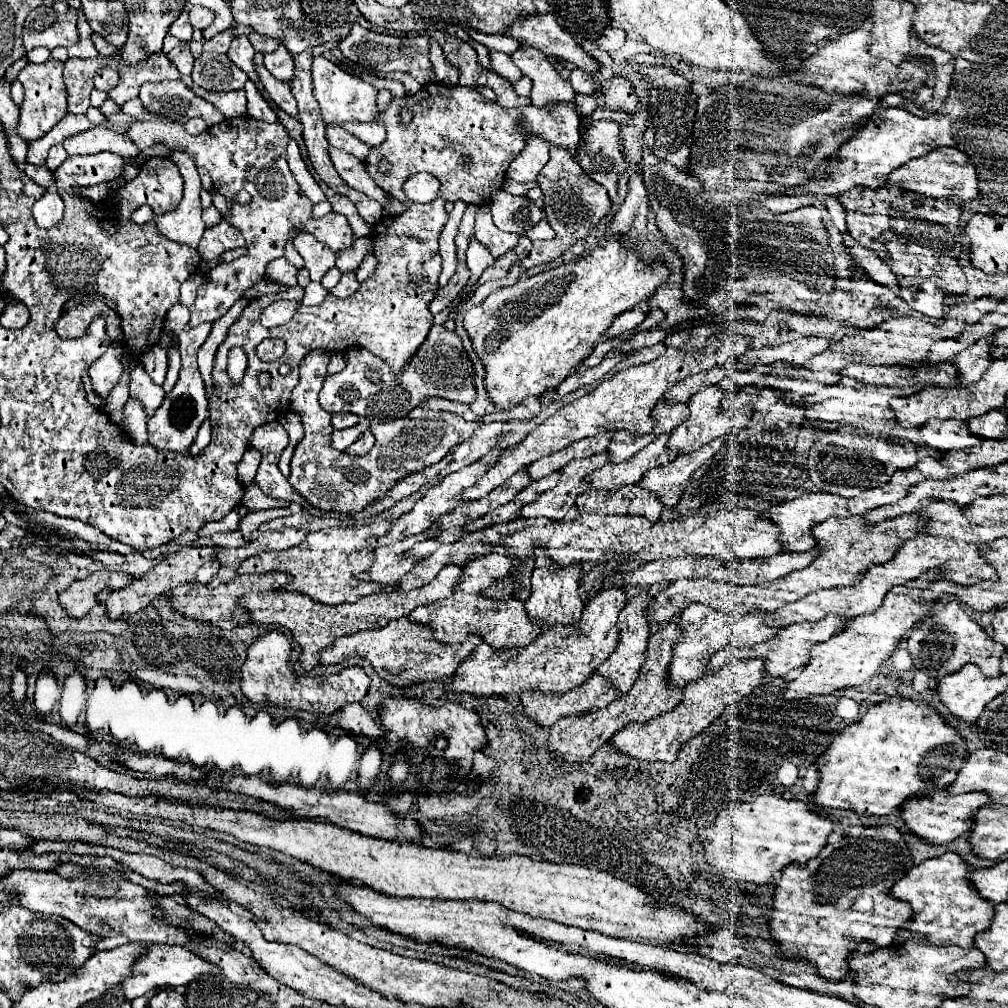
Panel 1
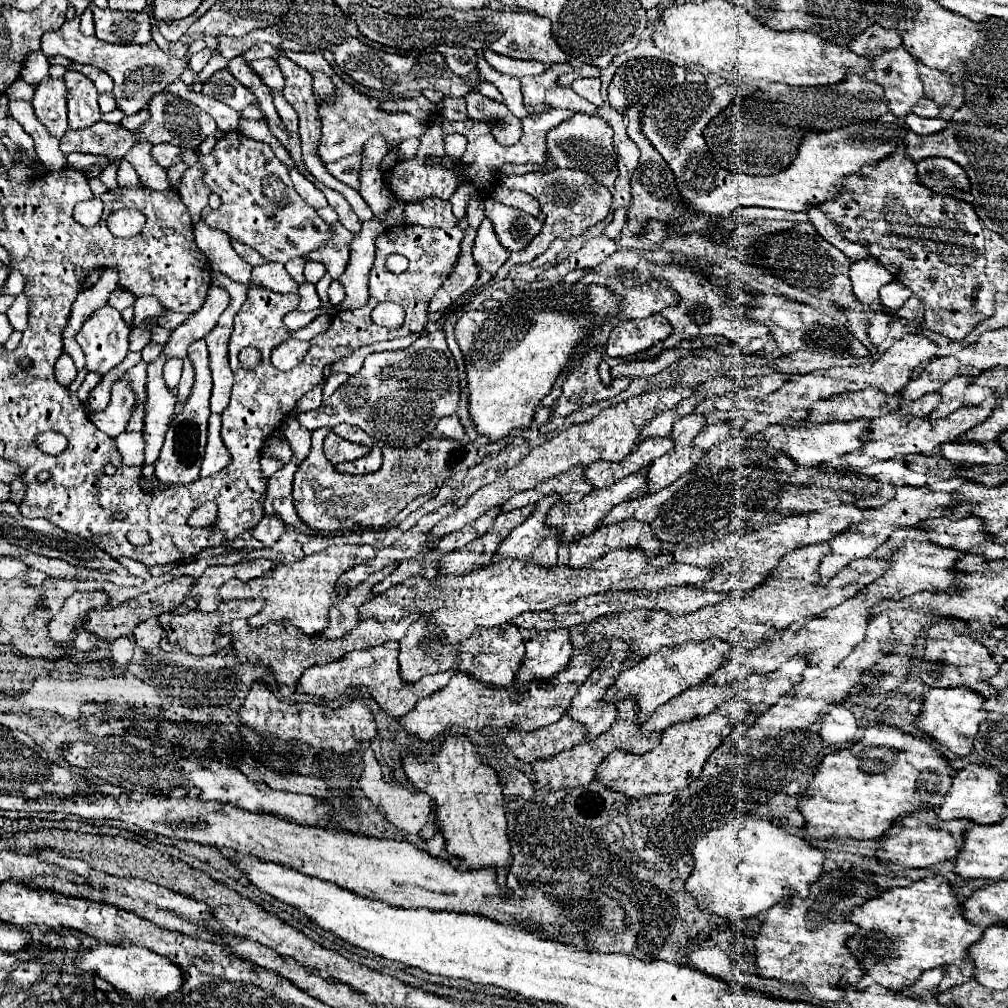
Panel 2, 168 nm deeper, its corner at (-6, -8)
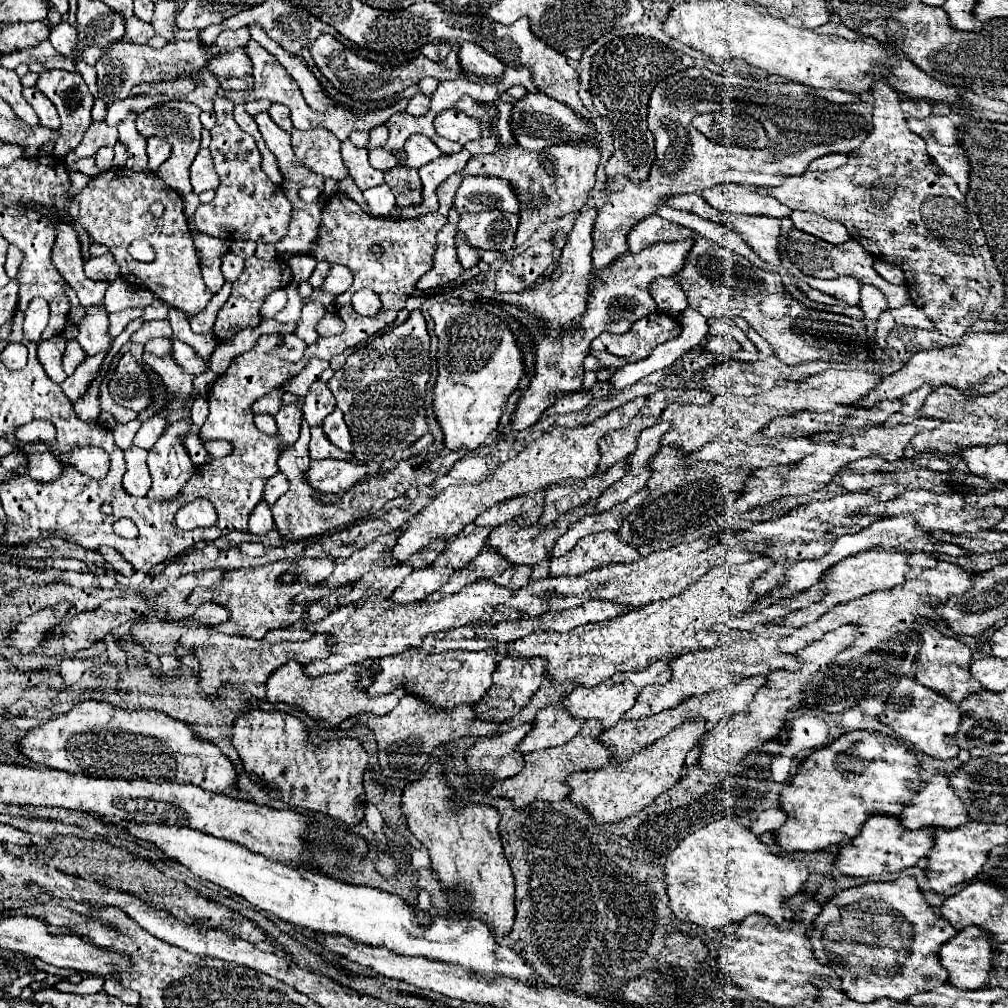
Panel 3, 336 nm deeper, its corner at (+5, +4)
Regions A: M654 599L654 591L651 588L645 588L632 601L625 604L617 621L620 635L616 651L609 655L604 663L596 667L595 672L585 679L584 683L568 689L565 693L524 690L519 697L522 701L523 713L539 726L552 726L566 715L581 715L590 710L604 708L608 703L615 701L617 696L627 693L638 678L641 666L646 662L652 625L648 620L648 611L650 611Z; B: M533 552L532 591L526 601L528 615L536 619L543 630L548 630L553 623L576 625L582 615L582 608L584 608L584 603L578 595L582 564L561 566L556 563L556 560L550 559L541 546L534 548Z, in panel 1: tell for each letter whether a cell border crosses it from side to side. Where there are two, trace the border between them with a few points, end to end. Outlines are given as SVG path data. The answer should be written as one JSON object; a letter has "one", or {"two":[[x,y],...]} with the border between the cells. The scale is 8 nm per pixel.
{"A":{"two":[[595,672],[605,677],[620,694]]},"B":"one"}

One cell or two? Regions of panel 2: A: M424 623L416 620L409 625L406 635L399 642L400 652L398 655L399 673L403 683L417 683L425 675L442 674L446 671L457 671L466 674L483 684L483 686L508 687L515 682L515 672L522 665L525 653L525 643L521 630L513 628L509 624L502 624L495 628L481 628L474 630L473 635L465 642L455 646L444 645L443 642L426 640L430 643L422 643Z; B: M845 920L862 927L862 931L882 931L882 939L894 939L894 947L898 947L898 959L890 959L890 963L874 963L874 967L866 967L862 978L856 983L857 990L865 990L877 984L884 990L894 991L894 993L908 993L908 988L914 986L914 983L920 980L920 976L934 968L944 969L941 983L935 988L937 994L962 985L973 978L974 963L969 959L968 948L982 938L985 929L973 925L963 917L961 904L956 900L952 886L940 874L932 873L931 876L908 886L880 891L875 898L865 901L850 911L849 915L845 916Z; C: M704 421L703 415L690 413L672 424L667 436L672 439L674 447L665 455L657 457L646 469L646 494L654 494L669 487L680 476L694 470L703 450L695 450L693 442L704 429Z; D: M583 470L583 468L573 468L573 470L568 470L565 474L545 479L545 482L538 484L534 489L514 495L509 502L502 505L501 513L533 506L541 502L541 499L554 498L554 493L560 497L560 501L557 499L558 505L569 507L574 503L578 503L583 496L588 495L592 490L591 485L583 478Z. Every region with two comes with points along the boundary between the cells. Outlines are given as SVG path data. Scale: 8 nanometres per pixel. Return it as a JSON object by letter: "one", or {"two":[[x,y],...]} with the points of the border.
{"A":"one","B":"one","C":"one","D":"one"}

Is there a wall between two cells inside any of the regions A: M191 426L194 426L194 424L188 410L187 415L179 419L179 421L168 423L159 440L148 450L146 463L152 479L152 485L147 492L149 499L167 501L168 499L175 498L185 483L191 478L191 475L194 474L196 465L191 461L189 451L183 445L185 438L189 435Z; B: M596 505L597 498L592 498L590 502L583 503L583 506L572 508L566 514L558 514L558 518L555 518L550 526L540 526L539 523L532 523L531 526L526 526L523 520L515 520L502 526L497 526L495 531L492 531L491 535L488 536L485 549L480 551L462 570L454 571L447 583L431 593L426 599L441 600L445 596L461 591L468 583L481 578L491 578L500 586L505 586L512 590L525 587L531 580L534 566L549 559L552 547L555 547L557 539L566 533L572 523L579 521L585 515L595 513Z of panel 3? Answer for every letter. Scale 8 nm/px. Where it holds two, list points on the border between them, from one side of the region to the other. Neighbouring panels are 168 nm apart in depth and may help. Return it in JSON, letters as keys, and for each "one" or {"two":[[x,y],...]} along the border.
{"A":"one","B":{"two":[[485,549],[491,548],[497,551],[514,565],[533,567]]}}

